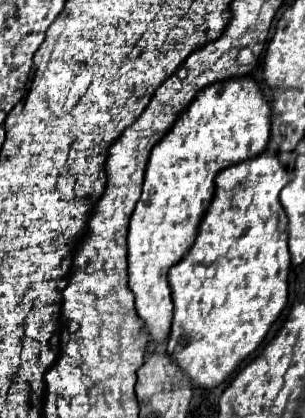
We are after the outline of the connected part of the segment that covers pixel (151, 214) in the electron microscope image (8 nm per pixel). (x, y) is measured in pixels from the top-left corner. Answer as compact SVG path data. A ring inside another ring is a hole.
M250 77L240 79L228 79L218 81L210 87L206 87L200 97L196 97L190 107L178 117L174 127L162 137L148 161L146 179L142 197L136 203L136 209L130 217L130 231L128 231L128 285L136 299L136 313L144 321L142 331L150 335L150 341L156 345L156 351L164 349L166 337L170 333L170 317L172 317L172 299L170 299L170 285L168 285L168 271L178 261L184 259L184 255L190 251L198 227L210 207L210 201L214 197L214 179L220 171L224 171L230 165L242 163L246 159L258 157L270 141L270 105L262 97L260 87Z

